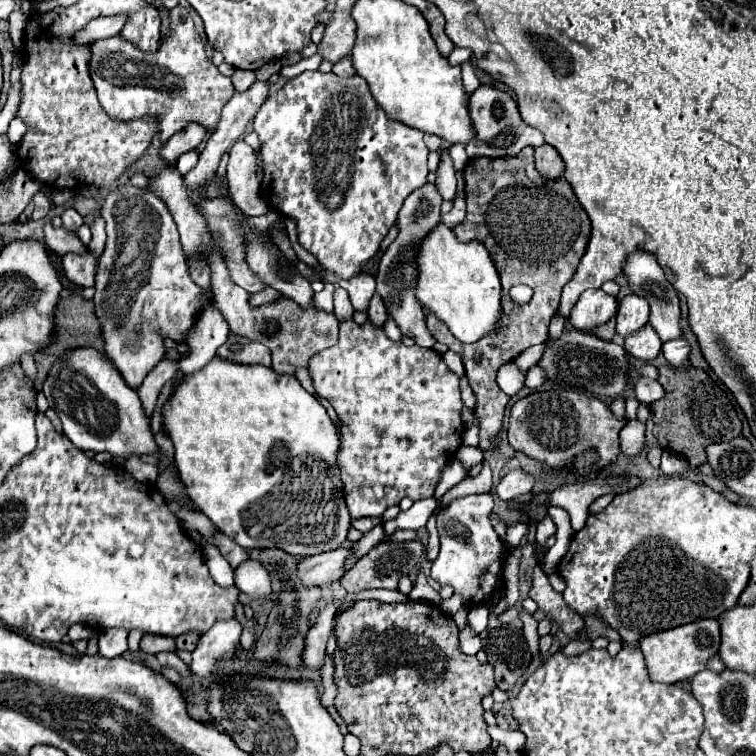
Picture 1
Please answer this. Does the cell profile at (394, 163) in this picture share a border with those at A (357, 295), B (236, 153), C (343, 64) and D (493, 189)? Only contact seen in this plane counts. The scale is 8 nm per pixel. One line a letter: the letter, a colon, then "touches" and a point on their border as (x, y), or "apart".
A: touches (350, 277)
B: touches (261, 194)
C: touches (342, 76)
D: apart

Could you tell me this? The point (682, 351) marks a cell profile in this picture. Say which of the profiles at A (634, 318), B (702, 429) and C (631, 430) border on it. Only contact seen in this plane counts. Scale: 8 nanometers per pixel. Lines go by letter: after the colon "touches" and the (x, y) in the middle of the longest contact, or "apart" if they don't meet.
A: apart
B: touches (677, 367)
C: apart

